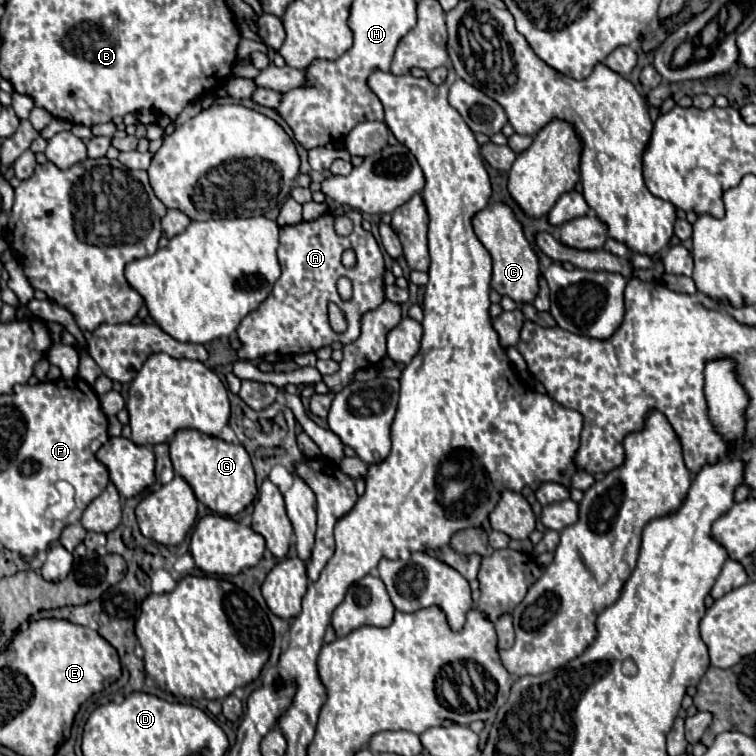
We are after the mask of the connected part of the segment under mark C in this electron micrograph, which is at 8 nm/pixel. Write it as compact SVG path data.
M488 203L472 217L472 225L476 237L492 255L492 289L496 289L500 295L512 297L516 303L532 303L532 299L536 297L536 279L540 275L540 265L514 211L506 203Z

